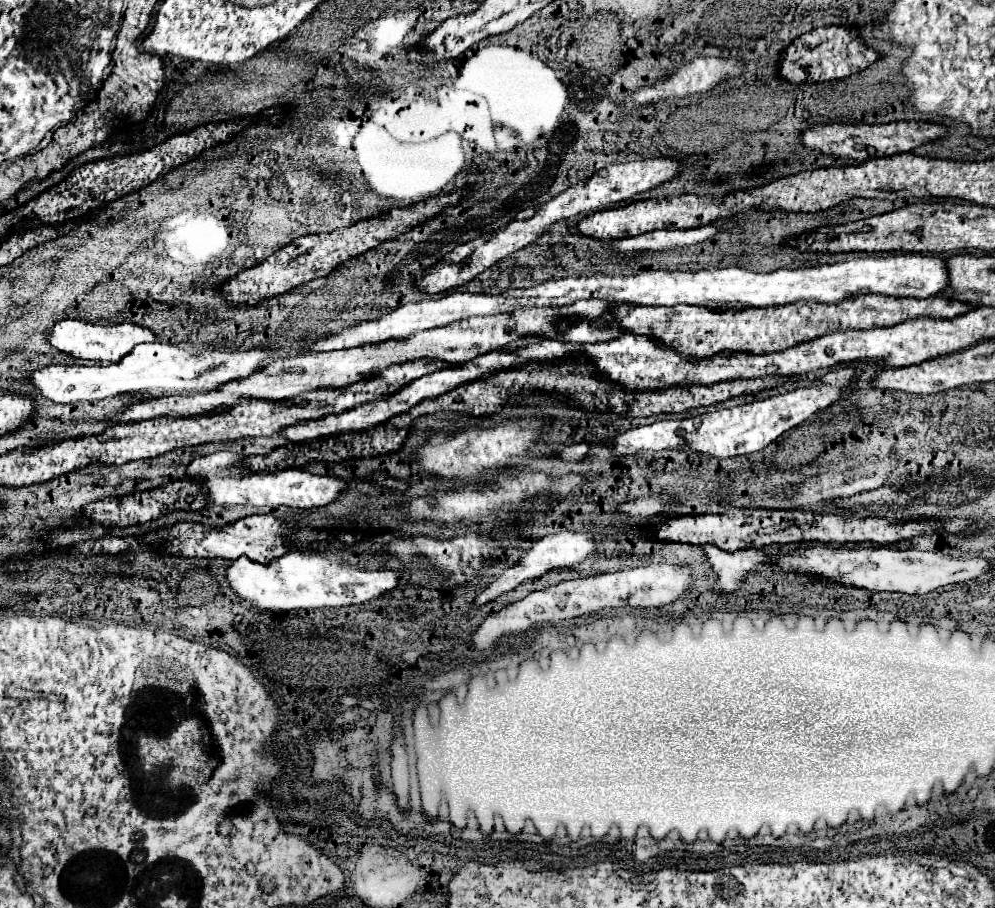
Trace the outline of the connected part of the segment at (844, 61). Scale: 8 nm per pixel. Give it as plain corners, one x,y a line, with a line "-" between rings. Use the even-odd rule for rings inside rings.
819,27
791,43
781,59
781,75
789,83
825,83
843,79
871,67
881,55
873,51
851,27

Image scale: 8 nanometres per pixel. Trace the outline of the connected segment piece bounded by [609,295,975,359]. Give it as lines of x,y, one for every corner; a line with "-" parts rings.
861,295
839,305
825,303
791,303
787,307
763,307
743,311
713,311
707,307
631,307
615,305
611,315
625,333
647,335
665,347
685,357
711,357
719,351
747,351
747,353
775,353
821,335
845,329
871,329
871,327
893,327
915,317
931,319
955,319
975,309
965,301
947,297
931,299
895,299
883,295

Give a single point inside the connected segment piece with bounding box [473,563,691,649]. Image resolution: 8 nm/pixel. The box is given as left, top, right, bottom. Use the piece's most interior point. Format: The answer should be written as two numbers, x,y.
654,585

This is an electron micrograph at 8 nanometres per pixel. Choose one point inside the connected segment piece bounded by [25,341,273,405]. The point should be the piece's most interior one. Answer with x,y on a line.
156,366

